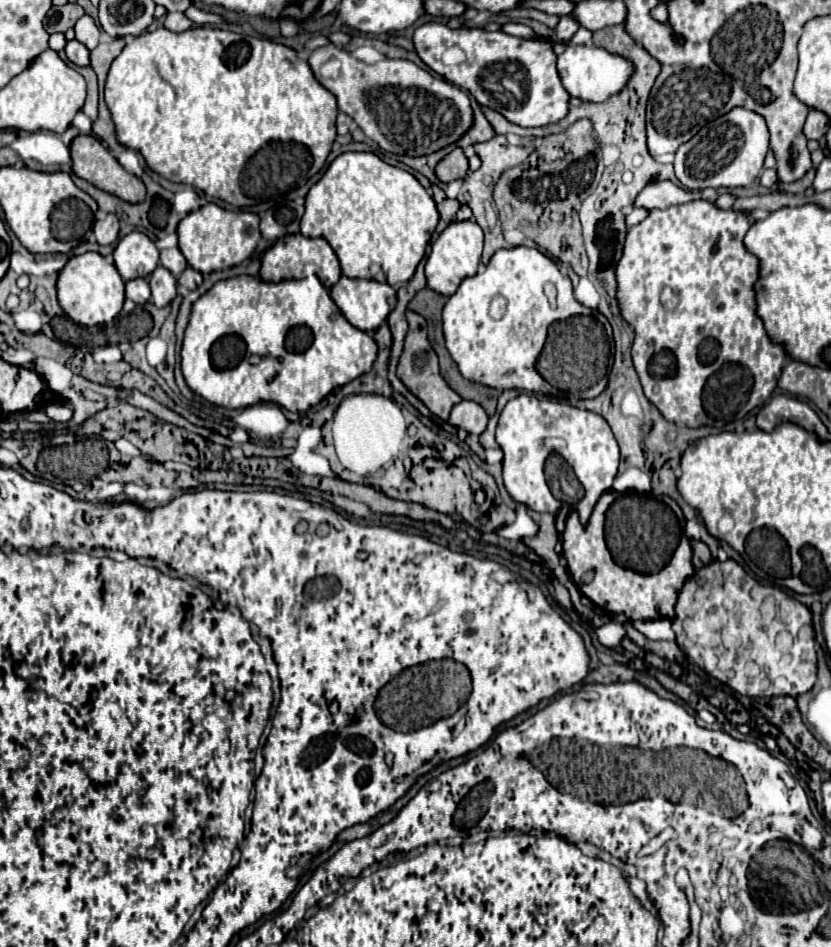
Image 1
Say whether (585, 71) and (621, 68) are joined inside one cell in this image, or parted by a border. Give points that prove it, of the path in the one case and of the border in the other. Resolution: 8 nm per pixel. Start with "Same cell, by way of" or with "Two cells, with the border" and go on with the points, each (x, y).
Same cell, by way of (586, 63)

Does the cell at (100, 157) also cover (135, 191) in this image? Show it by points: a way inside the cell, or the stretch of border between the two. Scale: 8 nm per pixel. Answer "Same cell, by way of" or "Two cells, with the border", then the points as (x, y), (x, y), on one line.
Same cell, by way of (115, 176)

